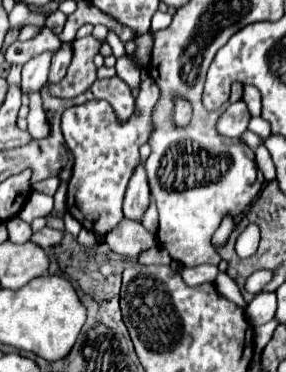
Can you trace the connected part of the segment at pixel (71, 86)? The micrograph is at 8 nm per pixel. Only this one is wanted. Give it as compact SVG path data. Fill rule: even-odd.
M92 35L84 37L84 39L74 39L74 43L72 43L74 59L68 67L68 73L60 83L50 85L50 93L54 93L56 97L64 97L64 99L84 93L96 81L94 55L98 53L100 45L102 43L98 43Z

